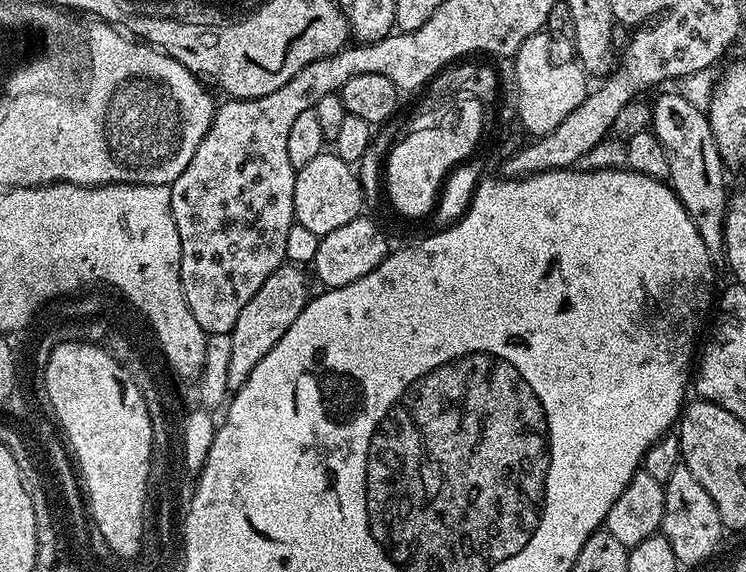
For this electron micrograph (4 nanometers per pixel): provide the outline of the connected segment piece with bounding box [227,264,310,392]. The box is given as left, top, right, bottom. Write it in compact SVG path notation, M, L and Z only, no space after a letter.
M283 264L280 268L266 278L258 293L246 302L235 326L229 333L232 340L232 349L228 365L229 391L235 392L241 388L253 373L254 367L262 360L281 340L282 335L297 320L310 299L308 282L305 272L297 265Z

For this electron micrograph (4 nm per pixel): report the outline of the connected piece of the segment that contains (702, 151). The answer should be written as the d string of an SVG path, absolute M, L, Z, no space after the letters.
M669 90L656 100L653 99L651 131L662 143L666 153L667 165L670 166L669 185L690 214L712 262L723 263L725 210L730 194L726 190L726 168L714 142L707 113L682 98L676 91Z

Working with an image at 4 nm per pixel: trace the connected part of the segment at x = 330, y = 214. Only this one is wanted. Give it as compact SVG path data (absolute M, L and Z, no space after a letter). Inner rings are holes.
M332 150L320 152L318 158L306 162L306 166L298 169L294 182L295 223L322 237L330 234L330 230L338 230L338 226L346 226L346 222L354 222L365 211L364 192L356 171Z

